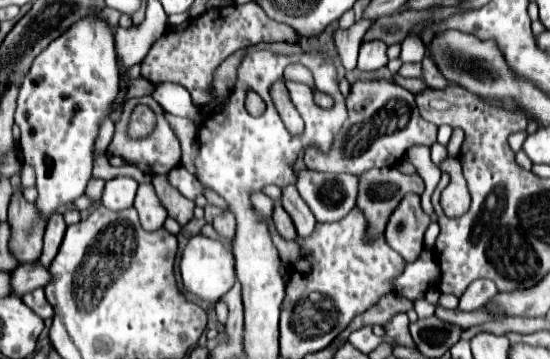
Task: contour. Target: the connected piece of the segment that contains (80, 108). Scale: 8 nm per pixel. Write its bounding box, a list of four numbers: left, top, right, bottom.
[16,16,120,222]

